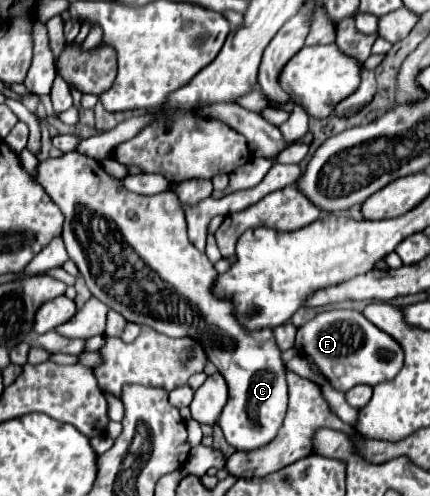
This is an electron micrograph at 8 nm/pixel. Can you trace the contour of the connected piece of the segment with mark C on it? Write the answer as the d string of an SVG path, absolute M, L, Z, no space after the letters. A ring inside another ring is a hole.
M64 153L58 159L48 159L38 163L38 171L32 177L50 199L64 213L64 245L70 259L78 265L88 289L94 297L106 303L110 309L118 311L126 321L136 325L154 327L154 331L170 337L192 337L198 339L206 351L210 363L222 373L228 383L228 401L218 417L218 425L226 441L242 451L258 449L270 443L278 429L282 427L288 403L286 389L286 365L282 361L282 351L276 345L270 327L258 331L246 331L238 319L234 319L234 305L230 299L214 295L214 283L218 271L200 253L186 235L186 217L182 203L174 191L164 191L158 195L138 195L122 185L122 179L106 175L96 159L82 153Z

